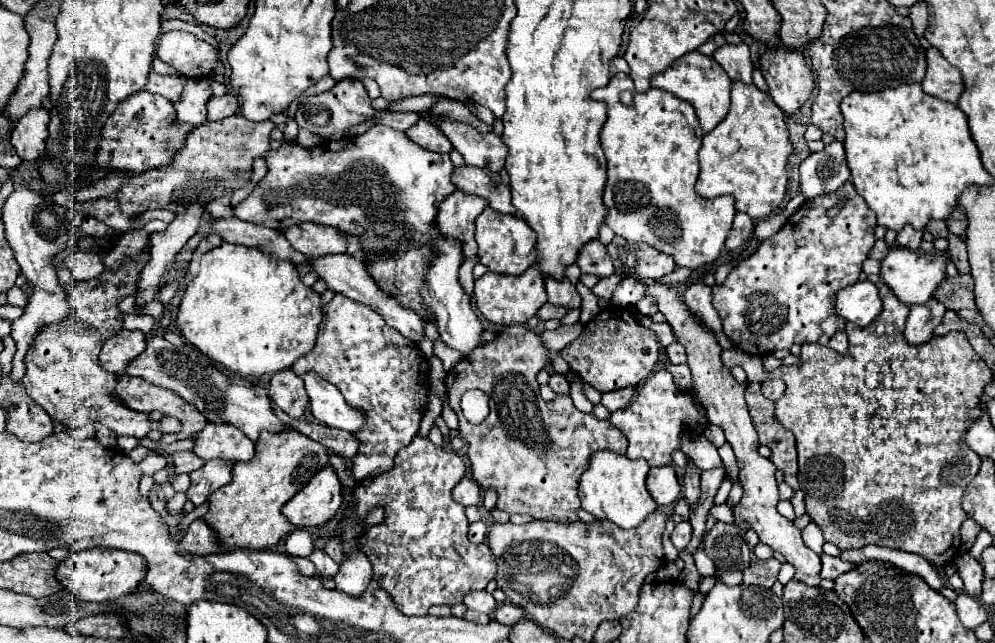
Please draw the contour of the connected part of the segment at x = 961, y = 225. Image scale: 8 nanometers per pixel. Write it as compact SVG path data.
M952 210L952 214L950 214L950 218L946 220L946 224L948 224L948 230L952 232L952 234L956 234L956 236L960 236L960 238L964 238L966 236L966 218L964 218L964 212L962 210Z

